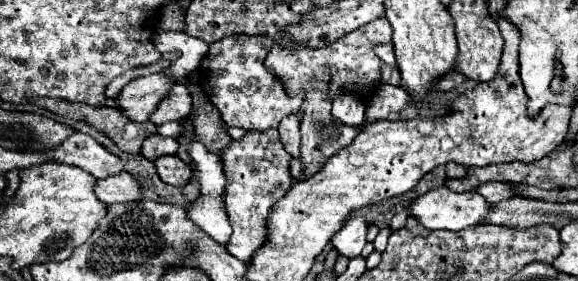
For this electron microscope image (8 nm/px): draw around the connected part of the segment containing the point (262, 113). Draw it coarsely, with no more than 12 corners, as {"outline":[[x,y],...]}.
{"outline":[[275,40],[209,44],[199,84],[229,126],[277,128],[299,112],[265,68]]}

